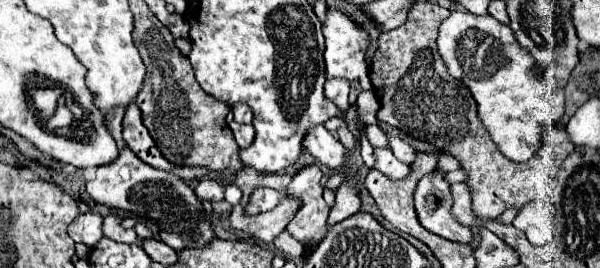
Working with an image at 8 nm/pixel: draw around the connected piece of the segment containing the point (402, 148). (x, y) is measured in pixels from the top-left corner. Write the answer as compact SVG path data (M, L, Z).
M388 136L388 140L390 140L392 152L394 152L394 156L396 156L398 160L404 160L406 166L414 164L414 150L412 150L412 146L408 146L408 144L406 144L402 138L398 138L398 136Z

